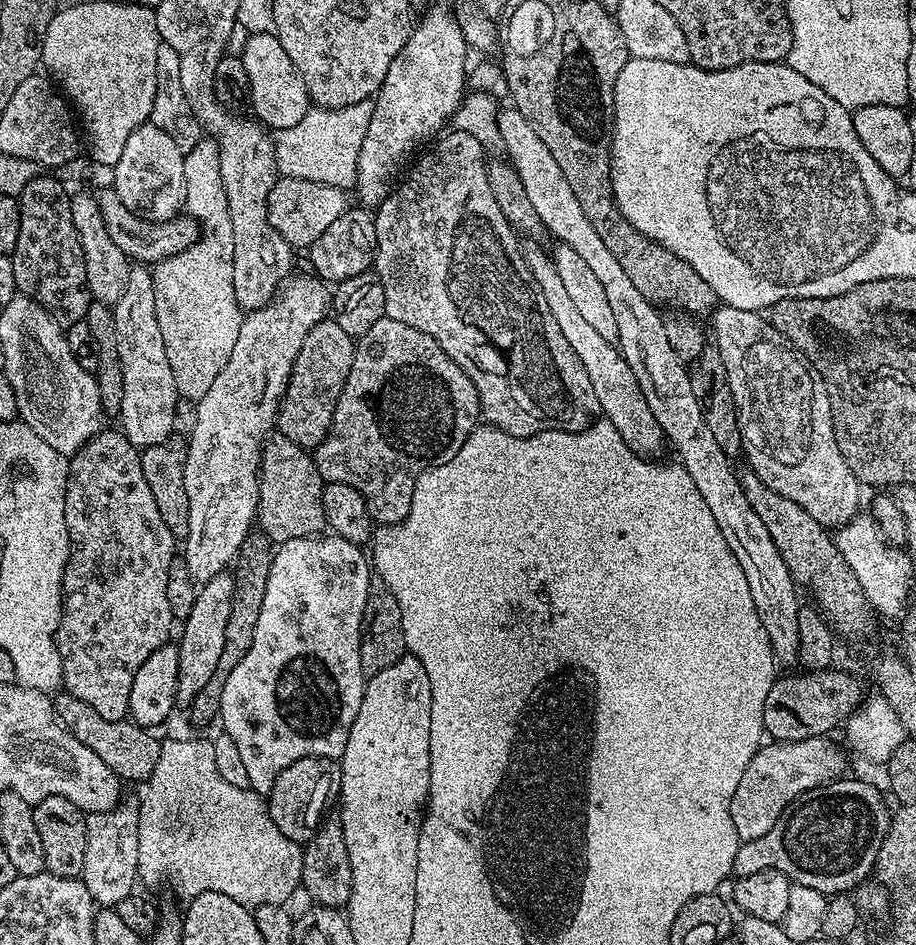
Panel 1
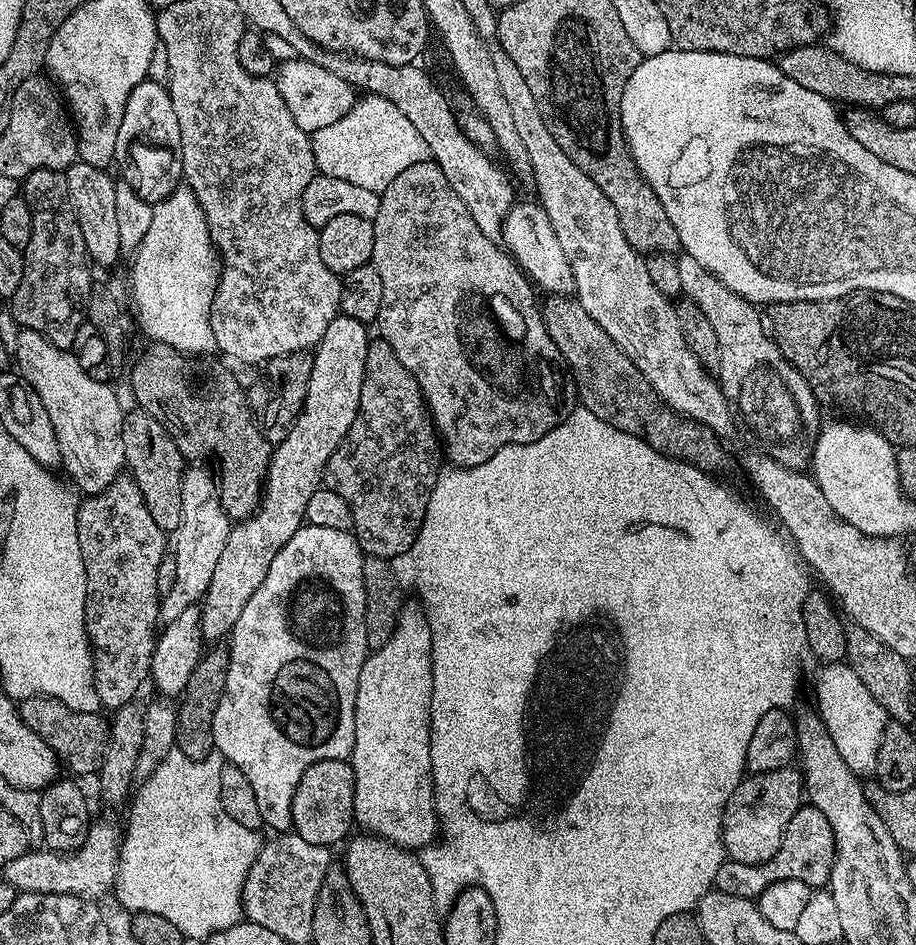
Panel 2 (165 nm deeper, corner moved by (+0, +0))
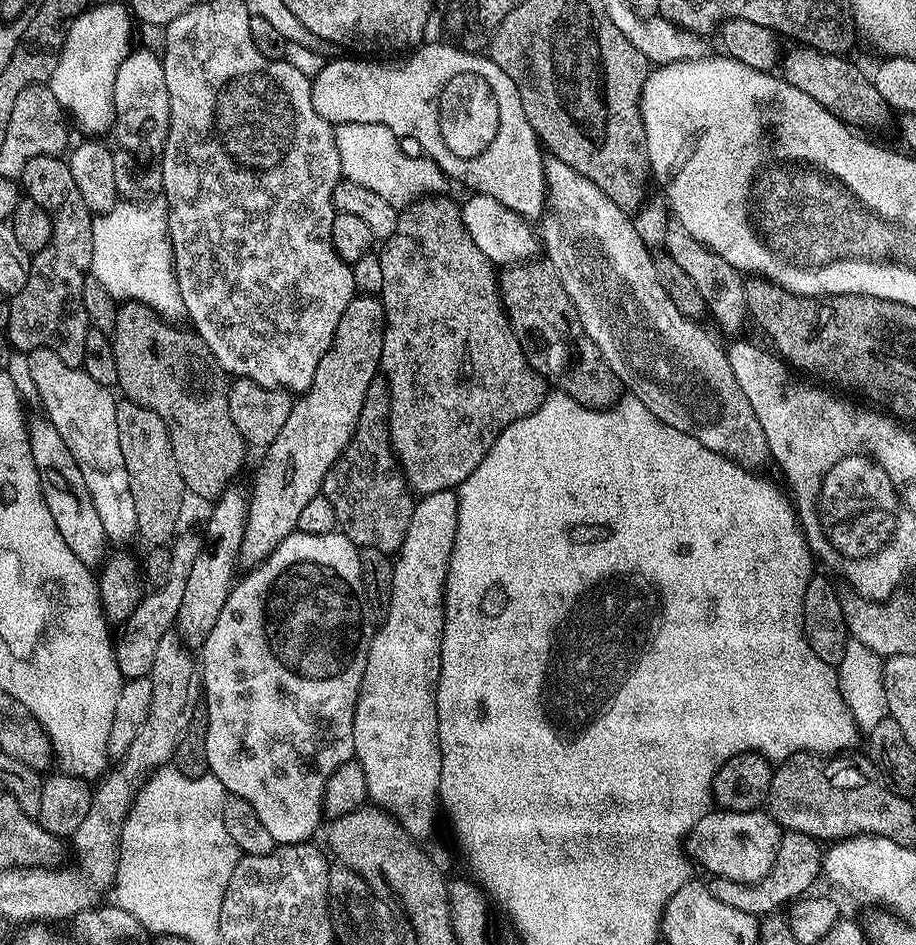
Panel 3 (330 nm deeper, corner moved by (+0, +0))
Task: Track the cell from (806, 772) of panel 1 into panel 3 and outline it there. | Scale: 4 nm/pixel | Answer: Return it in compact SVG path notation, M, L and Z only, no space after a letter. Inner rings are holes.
M710 810L692 827L682 847L693 865L705 868L709 877L721 876L739 884L756 884L774 866L782 832L763 811Z

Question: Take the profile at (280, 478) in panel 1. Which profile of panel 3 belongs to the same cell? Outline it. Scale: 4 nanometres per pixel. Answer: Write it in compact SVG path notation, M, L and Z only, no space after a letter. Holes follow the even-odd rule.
M138 300L123 301L116 309L116 317L114 318L114 330L110 333L112 345L114 346L114 358L118 362L118 388L124 391L123 395L129 400L133 400L135 404L146 406L150 410L154 410L154 414L158 414L162 418L162 422L166 422L166 430L170 434L170 446L174 450L174 462L178 462L178 474L182 474L182 482L185 489L189 493L192 492L196 496L201 496L207 502L215 501L216 497L221 496L235 480L236 474L240 467L244 464L244 451L246 445L242 434L238 434L238 426L234 426L234 422L230 422L230 402L228 401L228 385L230 383L229 373L224 371L224 367L218 362L218 358L214 358L214 354L210 350L210 346L206 346L206 342L191 327L179 328L181 325L176 322L169 322L163 316L160 316L150 306L143 304Z

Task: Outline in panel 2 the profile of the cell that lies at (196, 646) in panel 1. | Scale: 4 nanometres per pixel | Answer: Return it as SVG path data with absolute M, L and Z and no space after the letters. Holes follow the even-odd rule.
M338 314L330 326L326 326L326 334L322 334L320 343L311 353L312 369L304 405L286 438L273 447L260 507L250 518L233 523L226 546L222 546L222 554L214 565L210 586L198 605L205 641L220 642L232 633L234 622L238 622L246 602L250 602L254 590L262 586L270 562L278 558L278 550L282 550L296 531L304 527L306 505L314 490L322 486L330 454L338 450L358 414L368 361L368 330L367 323Z

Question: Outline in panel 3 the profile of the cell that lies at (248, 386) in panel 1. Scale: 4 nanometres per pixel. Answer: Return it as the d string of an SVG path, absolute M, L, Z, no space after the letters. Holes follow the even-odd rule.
M181 531L171 541L172 561L170 562L170 582L161 588L152 588L138 602L136 609L119 625L120 633L117 631L114 636L114 647L116 650L116 661L119 672L124 678L136 680L139 677L148 676L153 668L154 654L158 651L158 642L162 634L173 631L177 623L178 610L182 606L182 594L186 590L186 578L190 578L190 568L194 566L194 560L198 558L201 537L192 532Z

